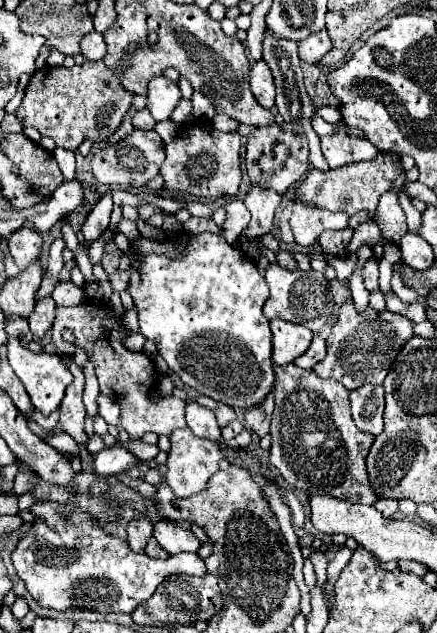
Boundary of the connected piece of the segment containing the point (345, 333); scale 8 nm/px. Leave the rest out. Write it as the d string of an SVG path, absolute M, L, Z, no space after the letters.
M349 300L343 304L339 320L327 338L327 354L321 362L313 366L313 372L319 378L333 378L341 382L347 390L355 390L369 382L383 384L391 362L411 336L413 336L413 322L407 320L405 316L393 314L389 310L375 312L373 308L357 312L353 302Z

